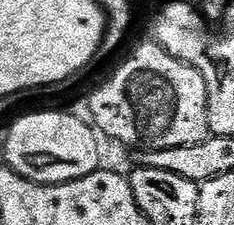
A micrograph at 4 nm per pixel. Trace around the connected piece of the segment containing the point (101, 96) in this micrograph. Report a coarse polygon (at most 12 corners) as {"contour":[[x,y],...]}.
{"contour":[[142,45],[90,96],[144,154],[208,139],[199,70]]}

